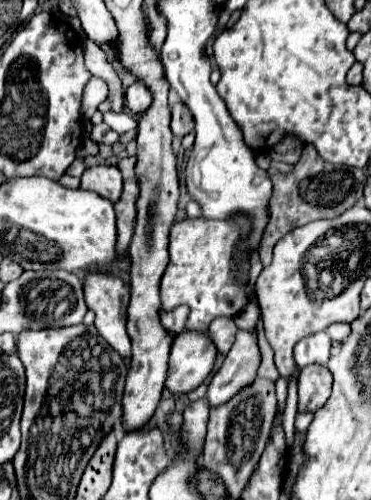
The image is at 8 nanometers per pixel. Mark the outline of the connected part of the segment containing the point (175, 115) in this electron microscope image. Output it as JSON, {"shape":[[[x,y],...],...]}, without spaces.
{"shape":[[[176,103],[172,107],[172,123],[170,123],[170,129],[176,137],[184,137],[188,135],[194,127],[192,127],[192,115],[188,111],[188,107],[184,107],[184,103]]]}

